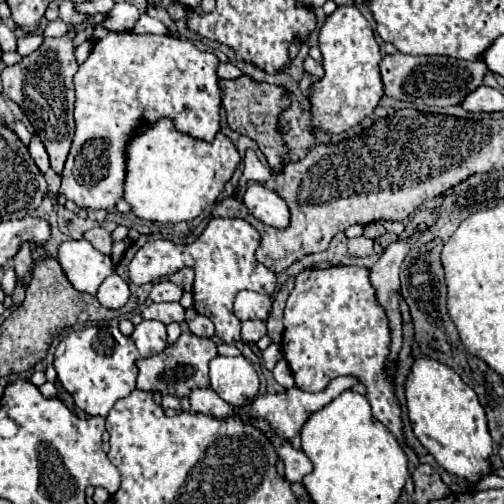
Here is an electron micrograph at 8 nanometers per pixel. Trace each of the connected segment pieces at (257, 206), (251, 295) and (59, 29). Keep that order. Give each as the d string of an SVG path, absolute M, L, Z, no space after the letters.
M254 182L244 192L244 204L248 212L274 228L286 228L290 224L290 212L286 202L266 186Z
M244 290L238 292L234 300L234 314L244 322L244 320L266 320L272 310L272 300L264 294Z
M58 18L54 22L48 22L48 26L44 28L42 36L64 36L68 32L68 28L70 28L70 24L66 24L64 20Z

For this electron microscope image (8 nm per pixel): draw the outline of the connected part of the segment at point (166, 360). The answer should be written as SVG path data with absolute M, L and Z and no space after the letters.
M182 332L180 338L174 344L168 344L164 352L150 356L150 358L140 358L136 362L138 366L138 380L136 388L144 392L158 392L162 396L176 396L176 398L188 398L192 388L208 388L208 362L218 356L216 342L212 338L200 338L192 332Z

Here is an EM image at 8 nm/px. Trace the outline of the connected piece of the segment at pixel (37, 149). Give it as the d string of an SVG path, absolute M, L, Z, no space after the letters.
M32 136L32 142L30 142L28 150L30 150L32 160L34 160L36 166L40 168L40 172L46 174L46 170L50 168L50 160L48 160L48 152L46 152L46 148L44 148L44 144L40 142L38 136Z

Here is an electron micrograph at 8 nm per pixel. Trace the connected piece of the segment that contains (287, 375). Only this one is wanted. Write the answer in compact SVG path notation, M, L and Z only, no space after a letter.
M282 358L272 371L274 379L284 388L290 389L294 387L294 379L290 372L288 363Z

